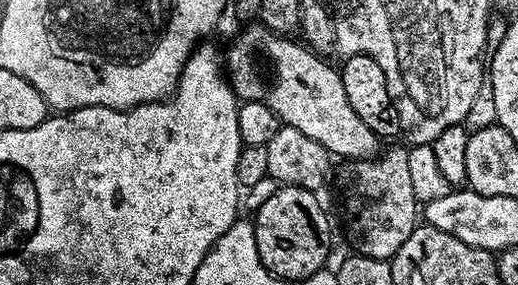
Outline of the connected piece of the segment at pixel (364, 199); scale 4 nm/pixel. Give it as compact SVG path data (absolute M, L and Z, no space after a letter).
M405 147L390 148L379 151L369 160L356 160L346 164L346 236L353 243L351 248L357 255L376 258L377 260L393 259L408 234L416 227L420 216L420 205L416 194L412 194L412 174L408 170L408 151Z

